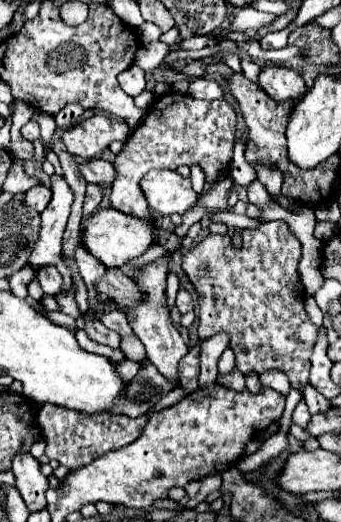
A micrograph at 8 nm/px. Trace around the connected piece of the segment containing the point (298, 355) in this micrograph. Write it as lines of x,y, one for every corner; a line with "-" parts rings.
270,221
262,223
256,229
242,231
242,247
236,249
232,245
230,233
206,235
198,245
188,249
182,259
182,271
188,275
190,283
198,293
198,345
188,351
188,355
180,361
180,387
186,393
196,391
198,387
198,357
200,343
216,333
228,333
228,347
236,355
236,369
242,375
262,375
264,371
278,369
286,373
290,385
298,391
304,391
308,385
310,373
310,355
316,339
316,327
310,323
304,311
304,287
298,275
298,261
302,257
300,241
294,237
286,221

